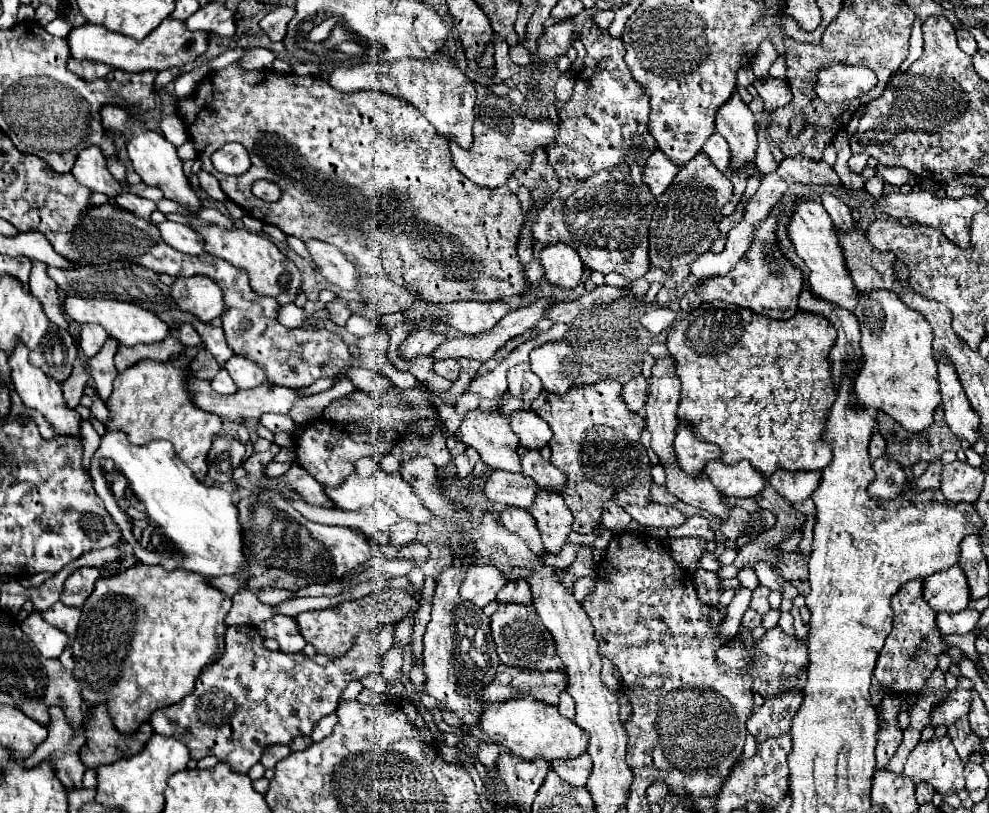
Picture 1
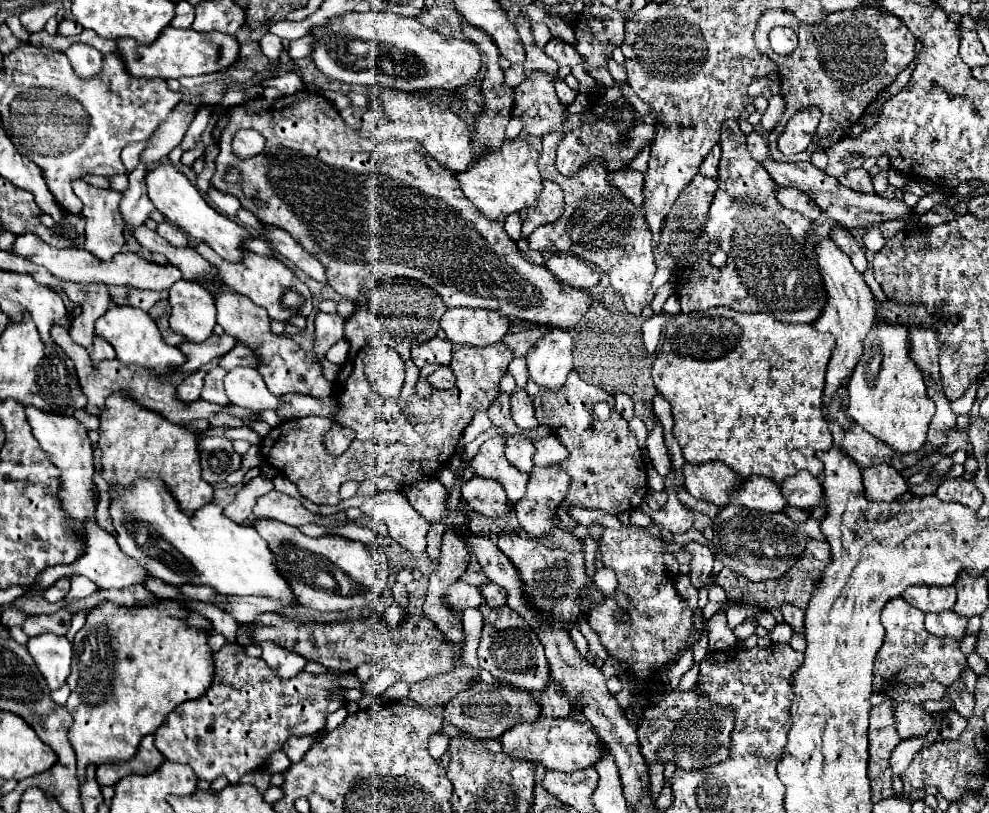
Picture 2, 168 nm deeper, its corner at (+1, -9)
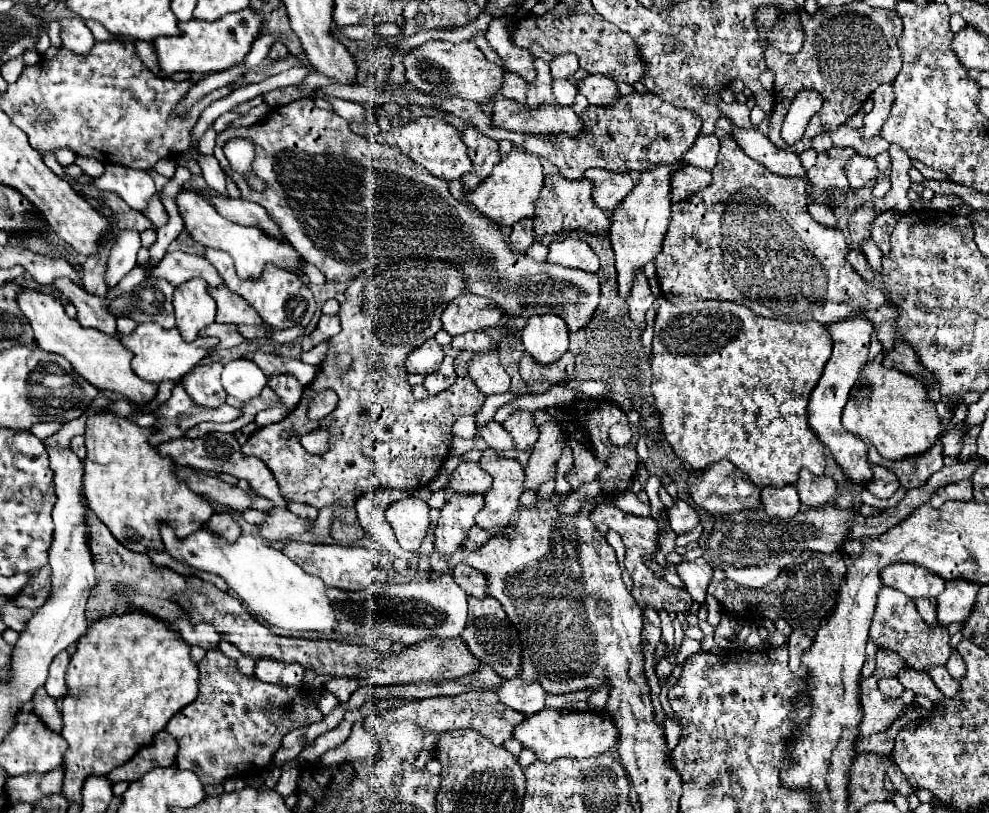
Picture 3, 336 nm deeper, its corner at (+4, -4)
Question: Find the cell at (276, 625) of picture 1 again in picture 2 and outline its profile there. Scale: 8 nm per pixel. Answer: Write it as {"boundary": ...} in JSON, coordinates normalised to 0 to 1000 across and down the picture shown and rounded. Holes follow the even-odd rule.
{"boundary":[[[267,788],[263,796],[265,796],[265,811],[279,825],[281,833],[297,833],[309,818],[307,808],[297,806],[297,801],[287,801],[287,796],[279,796],[279,791]]]}

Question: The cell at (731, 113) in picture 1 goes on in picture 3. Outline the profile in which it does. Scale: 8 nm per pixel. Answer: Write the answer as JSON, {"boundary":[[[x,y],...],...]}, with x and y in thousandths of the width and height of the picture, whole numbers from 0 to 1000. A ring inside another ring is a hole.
{"boundary":[[[733,143],[723,153],[723,167],[729,172],[729,185],[721,207],[719,226],[695,246],[678,253],[678,273],[670,295],[670,308],[662,317],[664,344],[670,364],[674,369],[680,369],[683,364],[737,369],[757,376],[757,381],[761,381],[765,389],[800,396],[826,394],[830,399],[842,399],[871,381],[871,386],[879,386],[887,418],[893,423],[893,428],[903,428],[903,416],[907,413],[905,391],[909,389],[907,376],[895,371],[893,359],[869,342],[869,337],[856,322],[858,305],[852,285],[834,280],[820,268],[816,258],[818,241],[814,236],[814,221],[790,219],[788,214],[774,209],[774,204],[765,204],[765,199],[745,182],[743,172],[737,167],[737,157],[739,148]]]}

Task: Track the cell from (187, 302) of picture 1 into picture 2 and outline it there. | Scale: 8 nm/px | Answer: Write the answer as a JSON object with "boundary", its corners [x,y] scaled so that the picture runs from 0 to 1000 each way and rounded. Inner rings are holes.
{"boundary":[[[186,343],[178,346],[170,358],[170,373],[174,378],[174,407],[198,422],[214,412],[218,400],[218,375],[204,351]]]}

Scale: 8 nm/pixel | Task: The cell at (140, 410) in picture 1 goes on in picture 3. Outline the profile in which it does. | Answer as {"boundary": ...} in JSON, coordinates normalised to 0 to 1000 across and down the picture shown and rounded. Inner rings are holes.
{"boundary":[[[114,509],[92,512],[86,529],[88,563],[84,605],[88,620],[120,669],[126,669],[126,674],[141,681],[167,677],[159,649],[163,642],[175,647],[179,662],[187,662],[215,635],[209,613],[193,605],[181,593],[175,583],[177,573],[173,571],[173,563],[161,561],[157,549],[149,544],[153,534],[153,526],[143,526],[128,519],[128,514]]]}

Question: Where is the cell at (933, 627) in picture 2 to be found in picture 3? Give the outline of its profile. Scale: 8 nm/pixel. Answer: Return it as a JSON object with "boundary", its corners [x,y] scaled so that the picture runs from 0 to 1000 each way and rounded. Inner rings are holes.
{"boundary":[[[931,736],[931,738],[925,738],[925,745],[927,745],[927,753],[931,755],[931,760],[939,768],[939,770],[945,770],[947,768],[947,755],[945,755],[945,736]]]}

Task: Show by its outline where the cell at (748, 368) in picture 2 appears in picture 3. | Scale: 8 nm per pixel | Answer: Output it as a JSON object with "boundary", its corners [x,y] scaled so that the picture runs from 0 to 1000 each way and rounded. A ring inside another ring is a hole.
{"boundary":[[[670,369],[662,391],[658,445],[662,465],[658,470],[658,482],[662,502],[668,507],[672,541],[701,578],[713,578],[727,566],[737,566],[769,600],[804,595],[812,576],[830,585],[834,576],[834,551],[816,522],[816,494],[830,465],[840,428],[842,418],[838,416],[838,406],[828,396],[769,391],[749,374],[731,369],[709,369],[699,374]]]}

